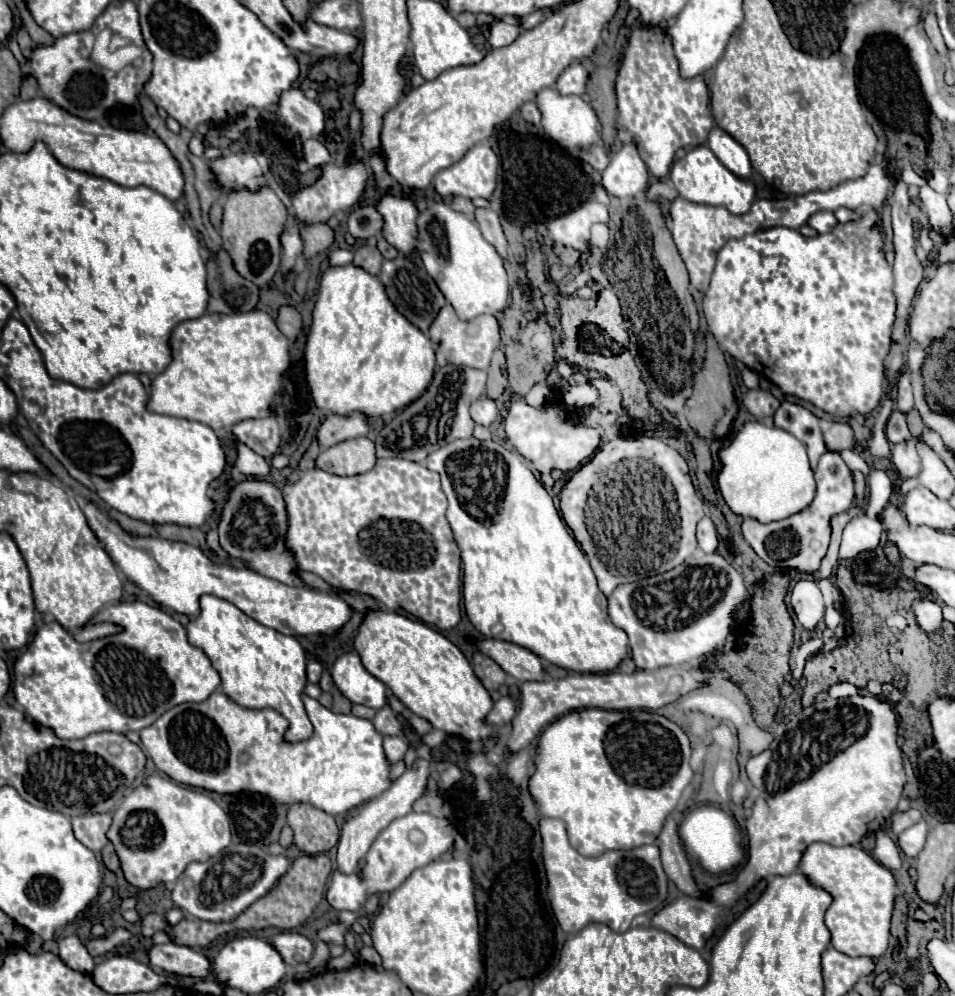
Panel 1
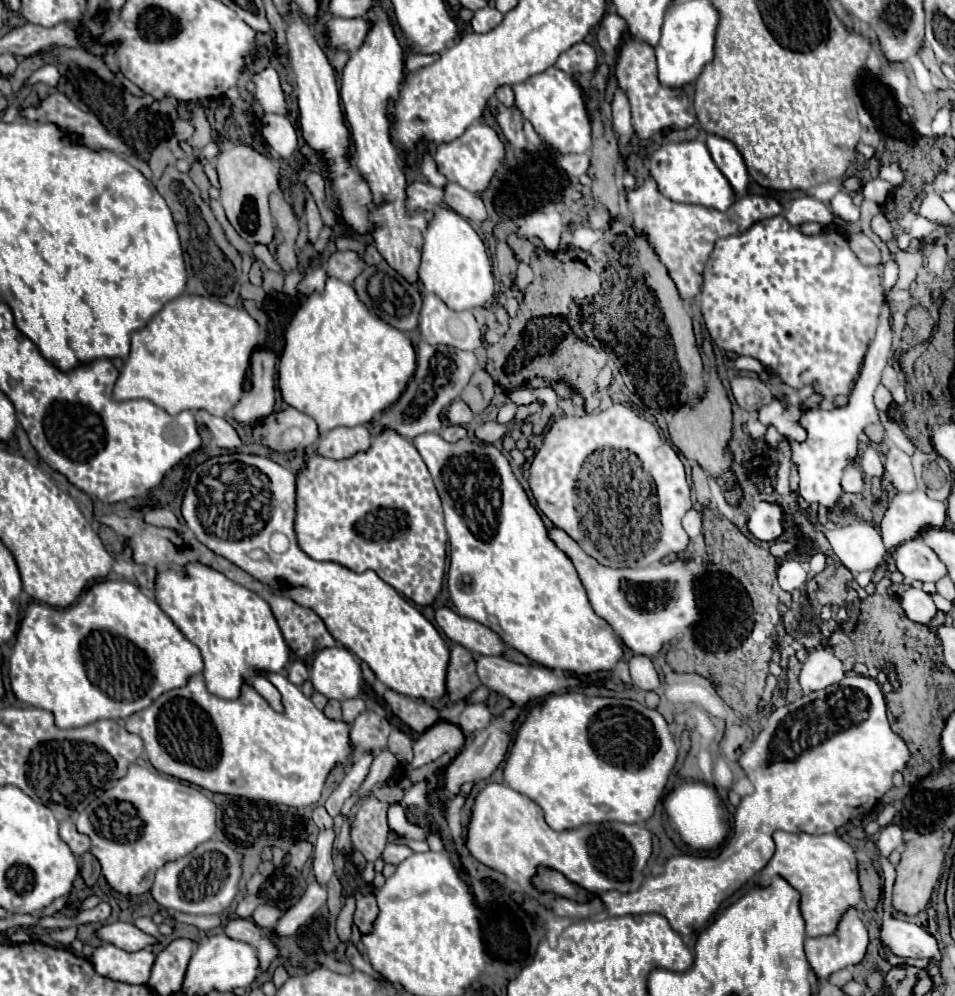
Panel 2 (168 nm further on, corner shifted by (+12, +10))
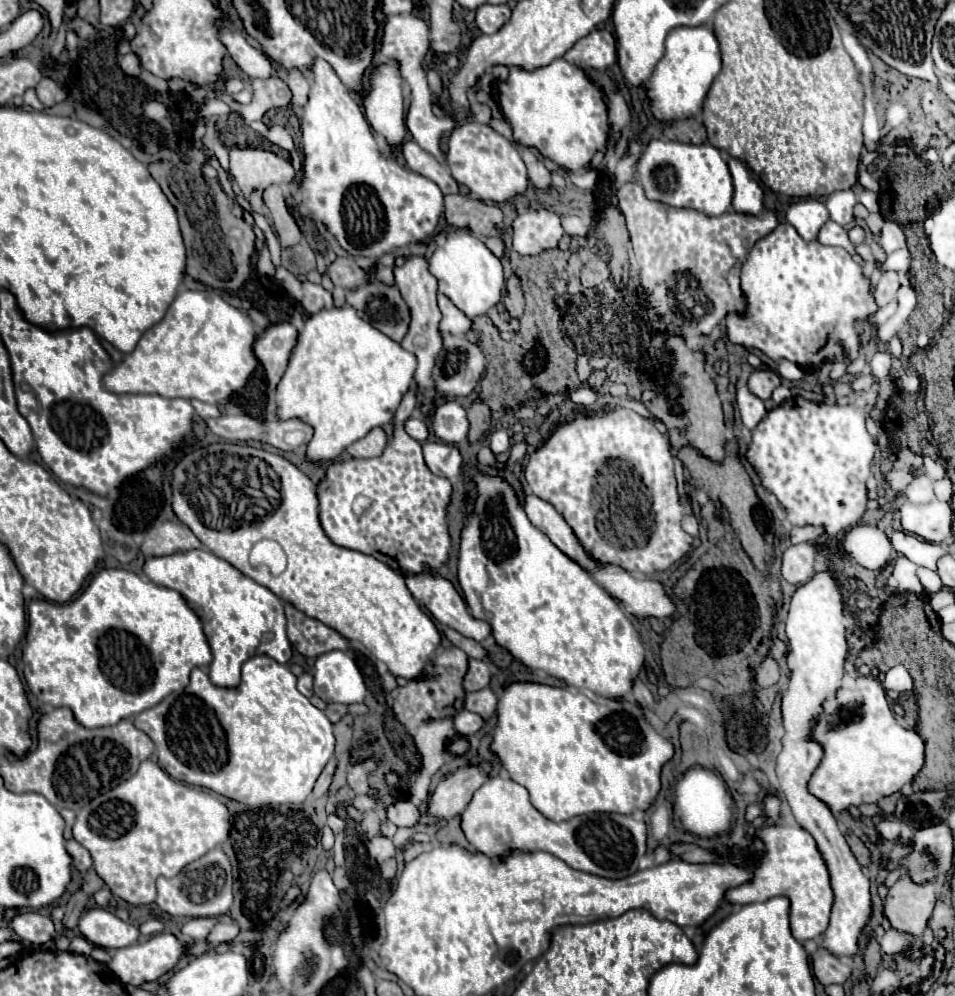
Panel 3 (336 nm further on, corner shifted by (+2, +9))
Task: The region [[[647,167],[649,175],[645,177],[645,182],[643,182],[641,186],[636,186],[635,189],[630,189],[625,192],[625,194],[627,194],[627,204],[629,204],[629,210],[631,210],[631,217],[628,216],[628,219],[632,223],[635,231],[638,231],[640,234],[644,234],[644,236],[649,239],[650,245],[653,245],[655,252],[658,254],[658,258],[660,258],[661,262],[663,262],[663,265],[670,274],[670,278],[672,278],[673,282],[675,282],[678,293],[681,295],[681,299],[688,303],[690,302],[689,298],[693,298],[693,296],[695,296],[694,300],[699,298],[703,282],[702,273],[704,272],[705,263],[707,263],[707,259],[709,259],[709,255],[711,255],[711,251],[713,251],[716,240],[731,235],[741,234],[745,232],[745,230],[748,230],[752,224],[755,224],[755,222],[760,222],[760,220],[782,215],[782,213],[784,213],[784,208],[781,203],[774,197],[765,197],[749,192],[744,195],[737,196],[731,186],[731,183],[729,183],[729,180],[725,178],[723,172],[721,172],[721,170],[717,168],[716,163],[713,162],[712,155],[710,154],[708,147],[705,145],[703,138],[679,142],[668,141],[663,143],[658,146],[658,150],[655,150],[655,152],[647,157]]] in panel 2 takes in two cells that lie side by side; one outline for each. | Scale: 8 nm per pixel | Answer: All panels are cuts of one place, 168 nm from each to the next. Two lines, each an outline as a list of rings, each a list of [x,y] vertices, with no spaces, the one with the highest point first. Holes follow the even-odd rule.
[[[703,138],[685,141],[668,141],[658,146],[647,157],[650,177],[653,177],[661,194],[679,203],[697,204],[725,212],[737,197],[731,183],[713,162],[712,155]]]
[[[647,176],[644,181],[641,186],[636,186],[635,189],[630,189],[625,192],[627,194],[629,210],[631,210],[631,217],[628,216],[628,219],[632,223],[635,231],[644,234],[649,239],[650,245],[653,245],[655,252],[658,254],[658,258],[663,262],[663,265],[670,274],[670,278],[675,282],[681,299],[688,303],[690,302],[689,298],[693,298],[693,296],[695,296],[694,300],[699,298],[703,282],[702,273],[704,272],[705,263],[707,263],[707,259],[709,259],[709,255],[713,251],[716,240],[741,234],[745,230],[748,230],[752,224],[755,224],[755,222],[760,222],[760,220],[784,213],[784,208],[781,203],[771,196],[765,197],[747,192],[744,195],[737,196],[735,203],[725,210],[725,212],[721,212],[714,208],[706,208],[697,204],[679,203],[674,200],[669,200],[669,198],[661,194],[653,177]]]

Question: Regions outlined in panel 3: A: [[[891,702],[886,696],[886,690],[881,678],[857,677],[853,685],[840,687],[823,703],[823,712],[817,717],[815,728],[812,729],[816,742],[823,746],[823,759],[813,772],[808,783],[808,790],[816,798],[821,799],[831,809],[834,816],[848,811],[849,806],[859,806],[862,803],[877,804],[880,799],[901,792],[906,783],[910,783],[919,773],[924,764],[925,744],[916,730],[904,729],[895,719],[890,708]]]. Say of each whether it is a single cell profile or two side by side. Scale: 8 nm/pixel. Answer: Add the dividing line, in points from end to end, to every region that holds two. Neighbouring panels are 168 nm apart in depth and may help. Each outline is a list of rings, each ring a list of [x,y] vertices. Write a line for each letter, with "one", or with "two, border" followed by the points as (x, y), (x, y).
A: one

